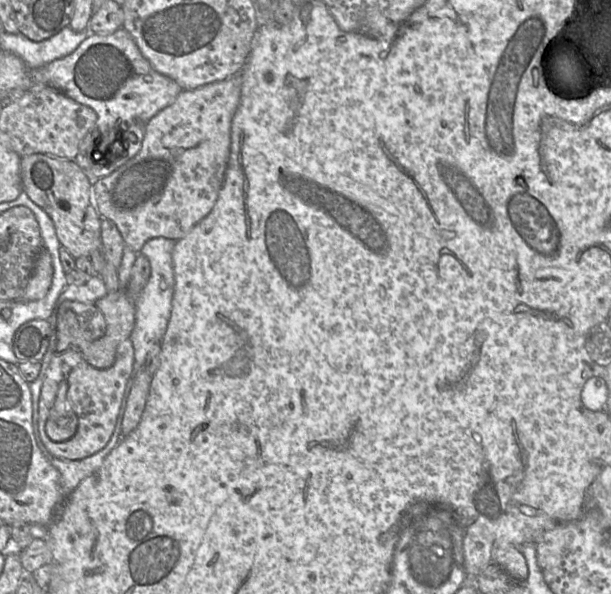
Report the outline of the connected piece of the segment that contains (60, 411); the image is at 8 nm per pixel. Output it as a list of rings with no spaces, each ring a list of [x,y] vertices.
[[[62,381],[46,421],[46,432],[54,442],[67,441],[78,428],[77,416],[67,401],[67,390],[67,382]]]

